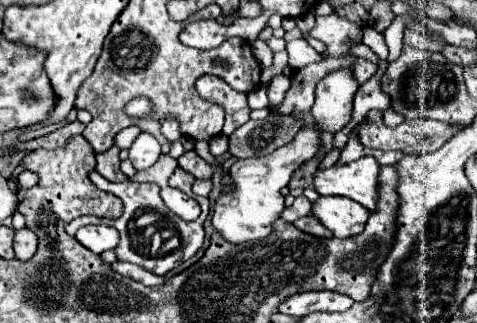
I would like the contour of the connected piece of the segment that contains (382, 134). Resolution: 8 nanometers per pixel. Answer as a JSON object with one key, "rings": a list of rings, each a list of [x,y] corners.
{"rings":[[[373,109],[365,115],[363,119],[363,125],[361,129],[357,131],[359,135],[359,141],[363,147],[373,147],[373,149],[393,149],[393,151],[403,151],[405,155],[427,155],[427,153],[433,153],[437,151],[445,141],[449,141],[457,131],[461,131],[461,127],[453,127],[449,123],[443,123],[443,121],[433,121],[433,119],[413,119],[413,121],[405,121],[397,127],[387,127],[383,123],[383,113]]]}

